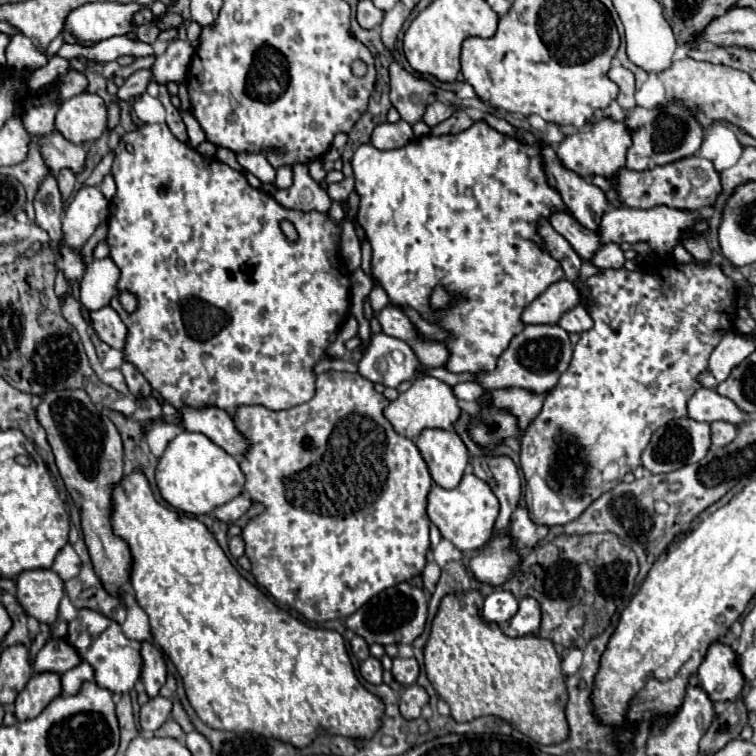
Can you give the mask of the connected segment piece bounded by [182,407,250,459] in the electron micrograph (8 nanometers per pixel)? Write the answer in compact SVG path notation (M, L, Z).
M184 407L182 409L182 427L186 431L198 431L204 433L210 441L214 441L218 447L222 447L228 455L232 457L246 457L250 449L250 441L236 429L232 417L228 413L208 407L208 409L192 409Z

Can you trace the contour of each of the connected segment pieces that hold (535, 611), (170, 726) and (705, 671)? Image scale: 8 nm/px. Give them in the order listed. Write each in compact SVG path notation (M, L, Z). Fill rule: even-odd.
M524 597L520 601L518 613L500 625L508 637L536 635L540 629L540 605L534 597Z
M166 721L156 733L154 733L156 737L174 737L174 739L180 739L180 737L184 737L184 731L182 731L182 727L176 723L176 721Z
M712 643L698 667L698 683L712 701L734 701L746 683L736 669L736 653L724 643Z

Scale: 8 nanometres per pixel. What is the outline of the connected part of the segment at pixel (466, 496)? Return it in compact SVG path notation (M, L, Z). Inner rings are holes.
M466 473L456 489L442 489L434 485L428 493L428 519L440 529L440 535L448 539L462 553L482 549L494 535L494 523L498 517L498 501L490 485L480 481L476 475Z

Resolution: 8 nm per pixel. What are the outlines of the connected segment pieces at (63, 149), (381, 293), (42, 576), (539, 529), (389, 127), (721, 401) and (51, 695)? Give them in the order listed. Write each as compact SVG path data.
M56 131L50 137L40 139L40 149L42 149L42 157L44 157L46 165L54 173L58 173L62 169L80 173L84 169L86 155L88 155L86 149L82 149L80 145L72 145L70 141L60 137L60 133L56 133Z
M372 277L372 281L374 281L374 287L372 287L372 293L370 293L370 304L373 310L379 312L389 305L389 299L387 293L378 285L378 281L374 277Z
M52 569L24 571L16 579L18 601L26 615L40 623L54 625L58 621L58 605L64 597L64 581Z
M516 509L512 513L512 521L510 521L510 537L526 547L534 547L538 541L542 541L548 535L548 527L544 525L536 525L532 523L532 519L528 517L526 509Z
M398 121L398 123L384 123L384 125L378 125L372 133L372 145L376 149L400 149L404 147L408 141L412 141L414 135L412 135L412 127L406 123L406 121Z
M698 389L688 401L688 417L694 421L728 421L736 427L750 421L750 415L744 413L734 401L716 393L716 389Z
M34 673L28 681L26 689L16 697L16 717L18 721L34 719L42 713L42 709L62 695L62 683L58 673Z

